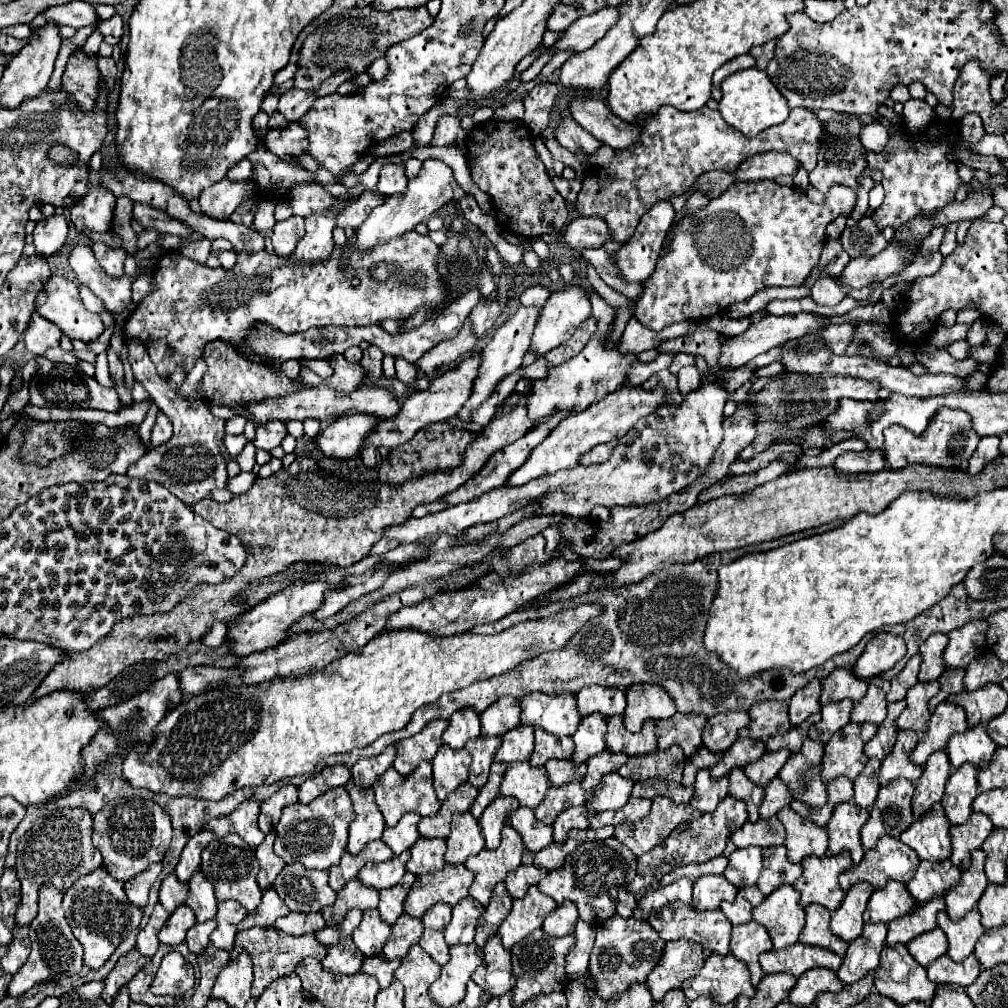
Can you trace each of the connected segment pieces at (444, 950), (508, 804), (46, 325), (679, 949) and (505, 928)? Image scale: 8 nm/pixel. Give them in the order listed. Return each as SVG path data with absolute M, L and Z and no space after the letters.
M436 904L428 916L422 918L424 924L424 934L420 938L420 946L438 962L446 964L450 954L448 954L448 944L444 942L444 928L452 916L452 908L448 904Z
M498 796L480 816L478 824L482 828L482 836L486 840L486 848L494 850L500 844L500 830L506 826L508 816L512 810L518 808L516 798L506 798L506 796Z
M36 312L32 314L28 328L24 330L24 344L34 356L44 354L48 348L60 346L60 338L62 330L56 324L48 322L46 318L40 318L40 314Z
M674 940L666 942L662 960L658 966L648 974L646 986L654 1000L662 1000L666 992L680 988L686 978L692 978L704 966L702 946L688 942L688 940Z
M536 886L528 890L528 894L522 900L514 900L514 906L508 914L508 918L500 924L498 936L502 944L510 950L514 944L518 944L522 938L526 938L532 930L542 928L544 918L556 910L556 902L542 894Z

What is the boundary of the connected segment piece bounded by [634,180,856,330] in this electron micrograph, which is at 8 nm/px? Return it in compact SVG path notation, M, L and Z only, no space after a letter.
M774 180L736 182L706 208L684 216L668 232L666 250L660 254L650 280L644 282L644 296L636 302L636 318L650 330L662 330L680 320L702 320L720 314L728 304L750 298L768 286L800 286L824 248L824 232L830 220L852 212L856 194L846 186L832 186L826 204L812 204L804 192L780 186Z

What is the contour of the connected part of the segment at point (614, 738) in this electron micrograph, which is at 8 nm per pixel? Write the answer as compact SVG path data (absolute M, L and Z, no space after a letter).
M612 716L612 718L608 718L606 748L612 752L624 752L628 756L652 754L658 750L654 730L656 730L654 722L644 722L644 730L640 734L632 734L632 732L624 730L620 716Z

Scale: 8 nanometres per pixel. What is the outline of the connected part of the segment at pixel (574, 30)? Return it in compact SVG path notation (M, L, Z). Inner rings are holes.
M606 6L604 10L584 16L566 28L566 34L554 44L558 50L588 50L596 40L600 40L620 18L620 6Z

